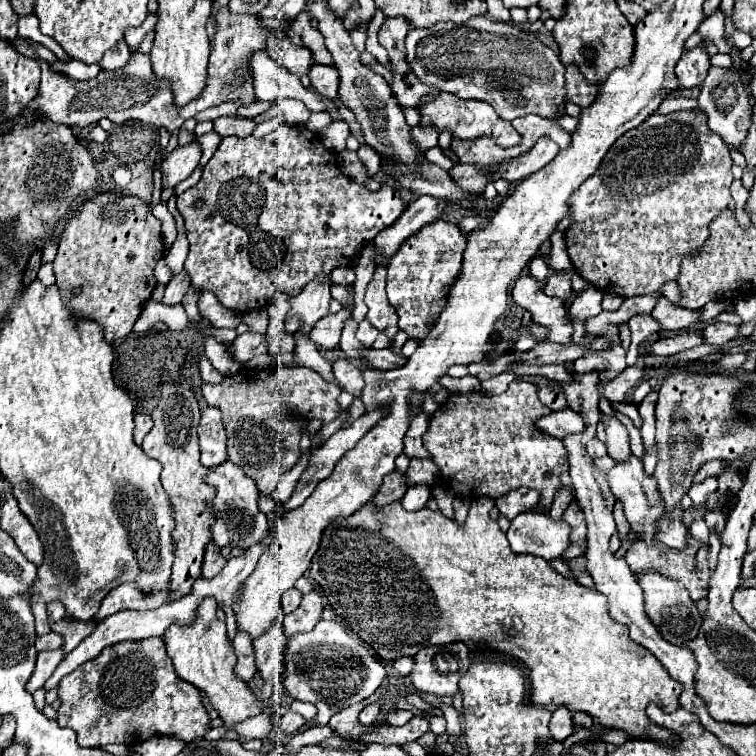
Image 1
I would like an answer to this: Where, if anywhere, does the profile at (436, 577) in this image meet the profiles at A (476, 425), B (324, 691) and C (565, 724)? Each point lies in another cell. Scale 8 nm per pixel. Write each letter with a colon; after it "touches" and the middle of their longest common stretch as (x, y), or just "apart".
A: touches (483, 496)
B: touches (351, 631)
C: touches (566, 707)

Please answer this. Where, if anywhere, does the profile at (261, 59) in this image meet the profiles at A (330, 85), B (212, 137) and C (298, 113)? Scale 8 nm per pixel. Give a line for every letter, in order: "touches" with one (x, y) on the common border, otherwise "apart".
A: touches (315, 91)
B: apart
C: touches (296, 99)

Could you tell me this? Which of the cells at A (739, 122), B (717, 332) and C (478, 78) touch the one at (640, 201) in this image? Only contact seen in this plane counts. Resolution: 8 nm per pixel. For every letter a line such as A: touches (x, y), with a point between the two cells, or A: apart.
A: touches (713, 131)
B: apart
C: apart

